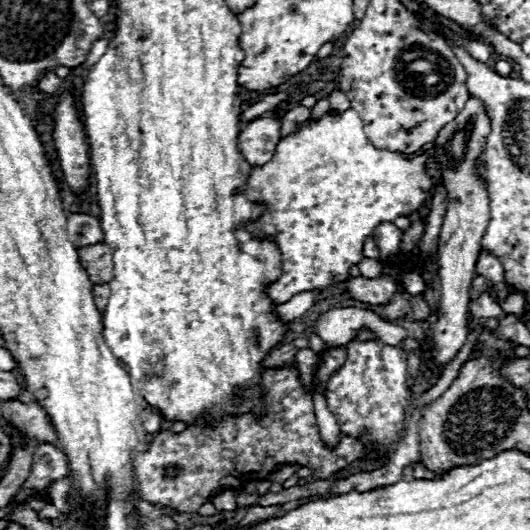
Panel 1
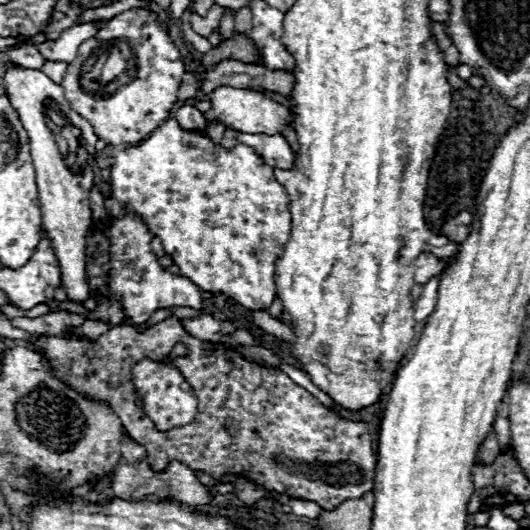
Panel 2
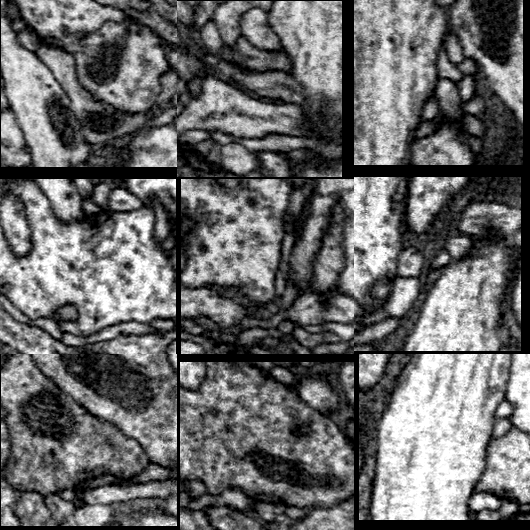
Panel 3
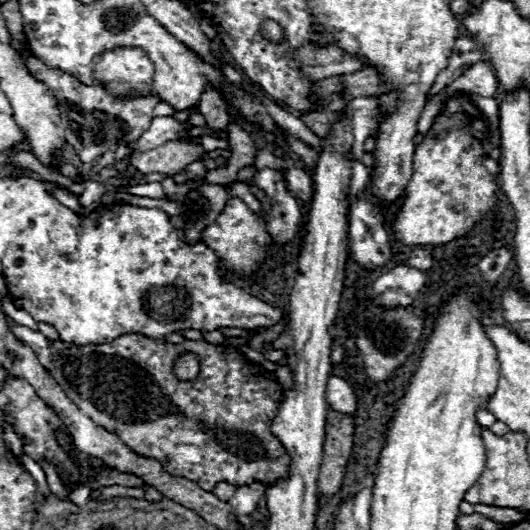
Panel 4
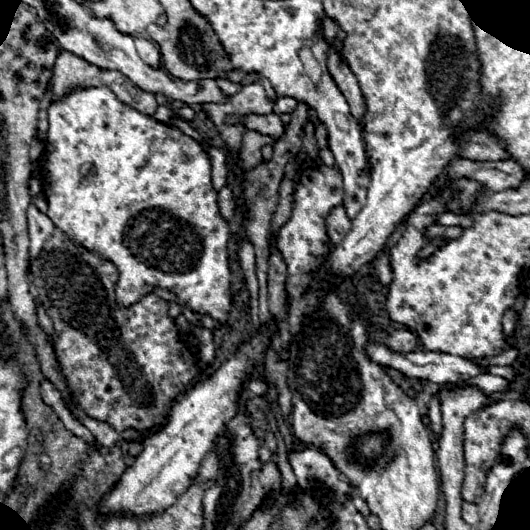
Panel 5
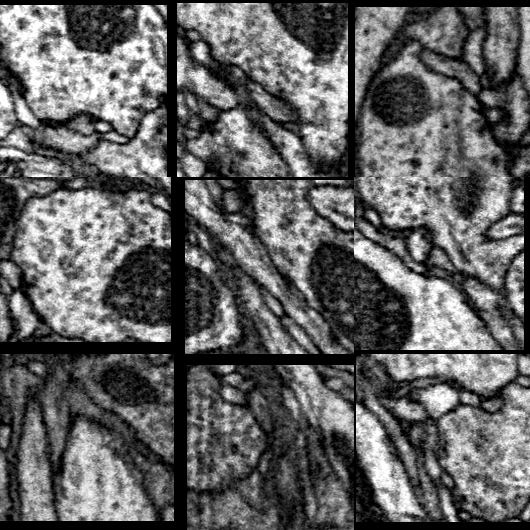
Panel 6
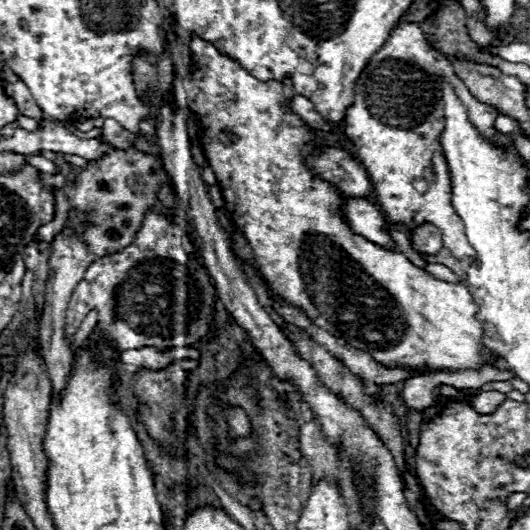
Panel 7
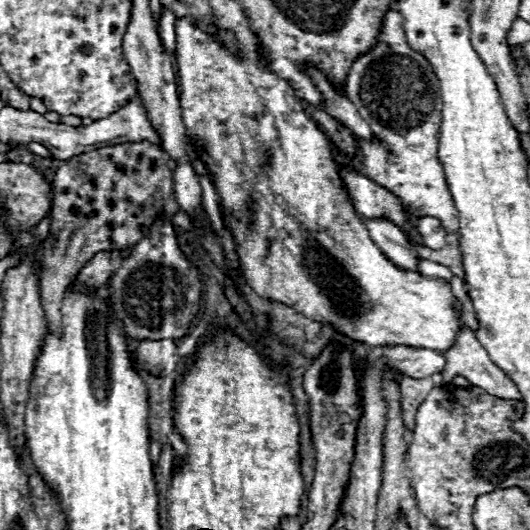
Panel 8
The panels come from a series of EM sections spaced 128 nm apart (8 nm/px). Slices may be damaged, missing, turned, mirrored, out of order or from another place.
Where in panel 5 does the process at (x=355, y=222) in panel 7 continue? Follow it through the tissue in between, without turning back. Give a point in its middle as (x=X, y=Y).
(x=338, y=226)

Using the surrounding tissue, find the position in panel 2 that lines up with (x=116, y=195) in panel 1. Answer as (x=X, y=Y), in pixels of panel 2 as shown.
(x=413, y=195)

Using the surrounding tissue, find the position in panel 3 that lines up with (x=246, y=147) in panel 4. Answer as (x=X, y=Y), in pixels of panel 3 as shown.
(x=234, y=147)

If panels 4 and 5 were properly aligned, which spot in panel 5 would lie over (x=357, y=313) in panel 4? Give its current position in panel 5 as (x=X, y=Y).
(x=316, y=355)

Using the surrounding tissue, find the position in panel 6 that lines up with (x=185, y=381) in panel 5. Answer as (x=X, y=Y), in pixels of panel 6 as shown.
(x=271, y=417)

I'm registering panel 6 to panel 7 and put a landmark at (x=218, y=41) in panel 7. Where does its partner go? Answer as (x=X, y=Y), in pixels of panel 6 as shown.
(x=212, y=44)

